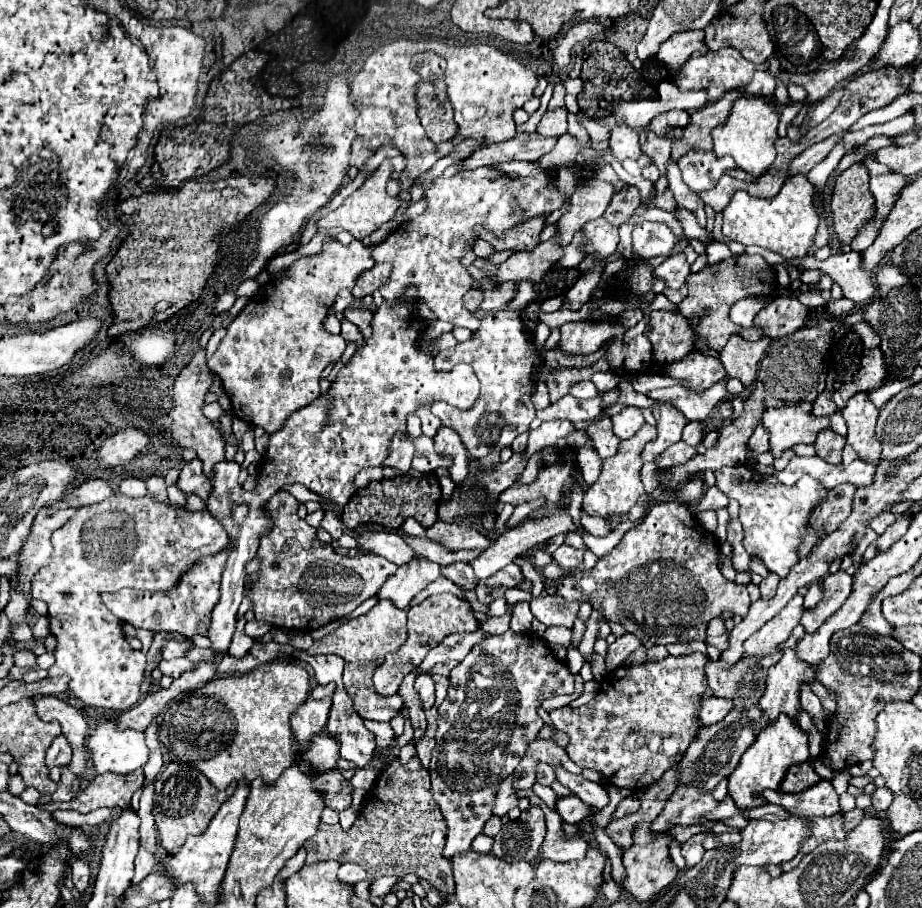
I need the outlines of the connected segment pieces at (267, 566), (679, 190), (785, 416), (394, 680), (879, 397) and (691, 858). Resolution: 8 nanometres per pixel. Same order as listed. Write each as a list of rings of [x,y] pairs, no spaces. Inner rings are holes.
[[[276,492],[264,506],[272,526],[260,538],[256,552],[260,560],[258,574],[244,594],[252,600],[256,620],[268,622],[274,628],[312,632],[350,614],[366,598],[376,596],[398,566],[382,556],[344,556],[344,562],[334,562],[336,550],[316,538],[316,528],[298,516],[298,506],[300,502],[290,492]]]
[[[669,158],[667,162],[667,177],[669,189],[673,192],[678,207],[686,208],[692,211],[698,220],[698,223],[705,228],[707,217],[704,210],[704,204],[697,193],[691,191],[682,181],[681,171],[677,164],[674,164]]]
[[[812,402],[786,404],[786,408],[768,408],[762,424],[770,432],[770,452],[778,456],[784,448],[794,444],[814,444],[816,434],[828,428],[828,416],[814,416]]]
[[[436,594],[436,596],[426,598],[418,606],[412,606],[408,610],[406,644],[402,644],[402,648],[398,648],[398,652],[390,652],[390,656],[386,656],[386,660],[376,668],[376,672],[372,676],[376,692],[382,696],[396,694],[398,686],[402,682],[402,676],[408,674],[414,666],[418,666],[422,662],[424,654],[430,648],[434,648],[444,636],[448,636],[452,632],[476,632],[476,630],[478,630],[478,620],[474,618],[472,606],[454,594]]]
[[[888,382],[886,386],[878,388],[878,390],[872,390],[870,392],[870,400],[874,400],[874,406],[876,408],[882,408],[882,404],[886,404],[896,392],[900,392],[904,388],[902,382]]]
[[[700,832],[700,834],[692,836],[688,842],[682,844],[682,854],[684,854],[684,858],[686,858],[686,866],[696,866],[698,860],[702,860],[702,856],[704,856],[706,850],[700,848],[700,844],[704,842],[704,838],[706,838],[708,834],[712,834],[712,832]]]

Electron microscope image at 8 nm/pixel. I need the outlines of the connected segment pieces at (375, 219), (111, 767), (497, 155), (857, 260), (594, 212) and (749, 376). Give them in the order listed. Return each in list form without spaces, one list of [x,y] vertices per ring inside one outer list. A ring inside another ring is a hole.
[[[386,158],[378,168],[376,172],[354,192],[350,194],[344,204],[332,212],[328,212],[326,216],[322,216],[318,220],[318,224],[322,224],[322,228],[342,228],[342,230],[348,230],[356,240],[364,240],[366,236],[370,236],[370,232],[374,232],[378,226],[382,226],[384,222],[392,220],[394,218],[394,212],[400,208],[402,204],[402,198],[400,196],[390,196],[386,192],[386,184],[392,180],[392,174],[394,174],[394,168],[390,164],[390,158]]]
[[[114,720],[100,724],[88,738],[86,748],[92,754],[92,764],[98,774],[134,772],[138,768],[144,768],[150,756],[146,734],[130,728],[118,730]]]
[[[518,132],[518,136],[488,144],[474,150],[470,156],[458,160],[456,164],[466,164],[466,168],[478,168],[492,162],[506,162],[506,160],[536,160],[550,152],[556,146],[556,136],[538,136],[538,132]]]
[[[842,252],[832,254],[824,261],[816,260],[808,255],[803,258],[787,260],[787,264],[794,267],[802,267],[804,270],[818,269],[828,274],[834,282],[840,284],[846,298],[866,304],[874,296],[874,272],[864,272],[862,254],[860,252]]]
[[[588,180],[580,184],[570,198],[570,210],[560,218],[560,244],[568,246],[572,236],[590,220],[596,220],[608,208],[614,186],[604,180]]]
[[[730,336],[728,344],[720,352],[720,362],[730,378],[738,378],[744,386],[750,386],[758,376],[758,364],[766,348],[770,348],[772,338],[764,336],[756,342],[744,340],[740,336]]]

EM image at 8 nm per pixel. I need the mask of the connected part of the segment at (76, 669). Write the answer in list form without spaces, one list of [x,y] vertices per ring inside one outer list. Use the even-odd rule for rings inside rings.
[[[114,492],[106,500],[80,508],[62,528],[54,530],[52,546],[54,554],[46,568],[32,578],[32,598],[40,598],[48,604],[50,632],[56,636],[58,646],[54,650],[56,662],[48,668],[48,676],[68,676],[68,690],[88,706],[130,710],[140,698],[140,684],[144,678],[146,658],[140,650],[132,650],[126,644],[122,624],[102,604],[102,592],[118,592],[120,588],[138,590],[170,590],[176,580],[202,556],[216,554],[228,544],[224,526],[208,512],[190,512],[186,506],[178,508],[170,500],[156,500],[152,494],[142,498],[128,498]]]

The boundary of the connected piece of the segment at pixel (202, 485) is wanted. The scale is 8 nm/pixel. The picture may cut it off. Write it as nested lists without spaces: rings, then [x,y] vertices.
[[[194,458],[192,462],[188,462],[182,470],[180,470],[180,478],[178,478],[178,488],[184,494],[198,494],[200,498],[206,500],[208,492],[210,492],[210,480],[204,476],[202,472],[202,462],[198,458]]]

